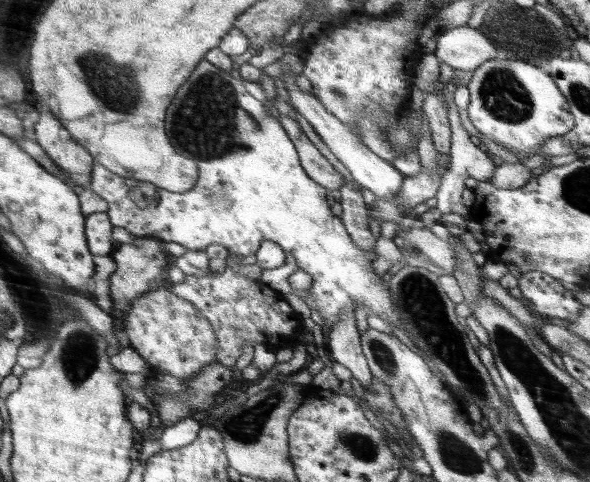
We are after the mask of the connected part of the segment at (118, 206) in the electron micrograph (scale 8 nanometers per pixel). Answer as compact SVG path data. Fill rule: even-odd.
M203 60L190 76L191 82L183 84L183 90L179 90L179 98L175 98L173 108L167 110L167 130L171 130L171 142L179 146L178 153L184 156L187 154L187 159L195 158L194 161L199 162L198 181L193 189L183 193L158 189L157 208L149 212L137 208L135 202L127 198L127 192L135 186L134 179L123 178L95 162L91 190L107 202L106 213L110 223L114 227L125 228L136 237L155 238L165 243L177 242L188 250L206 249L209 244L222 244L235 257L257 253L265 241L276 242L295 258L299 269L311 275L312 285L305 290L309 297L303 301L309 309L320 313L327 328L335 329L347 310L355 314L355 308L363 305L370 310L371 316L382 318L402 329L402 314L396 308L389 283L385 285L383 279L373 271L372 262L378 258L375 249L362 250L353 237L349 238L350 233L345 232L342 220L329 212L329 204L325 202L327 190L303 170L298 149L285 127L265 112L259 100L245 92L244 80L237 80L237 76L233 78L231 71Z

